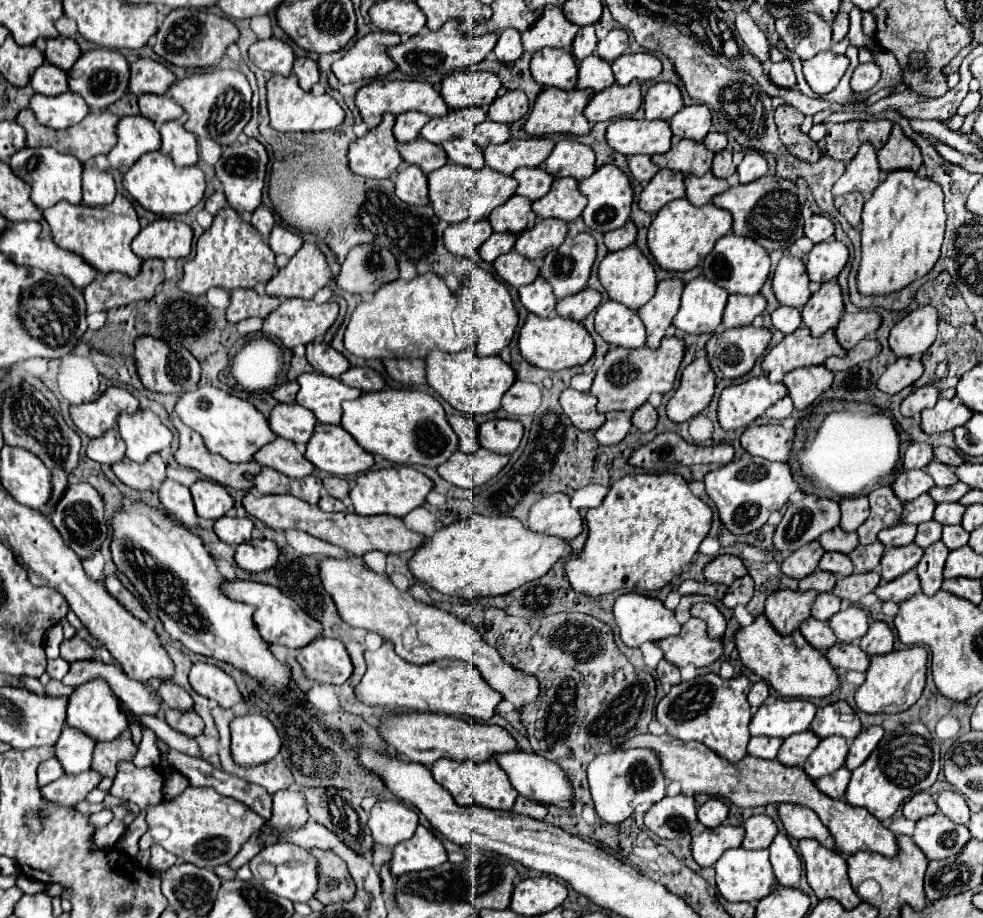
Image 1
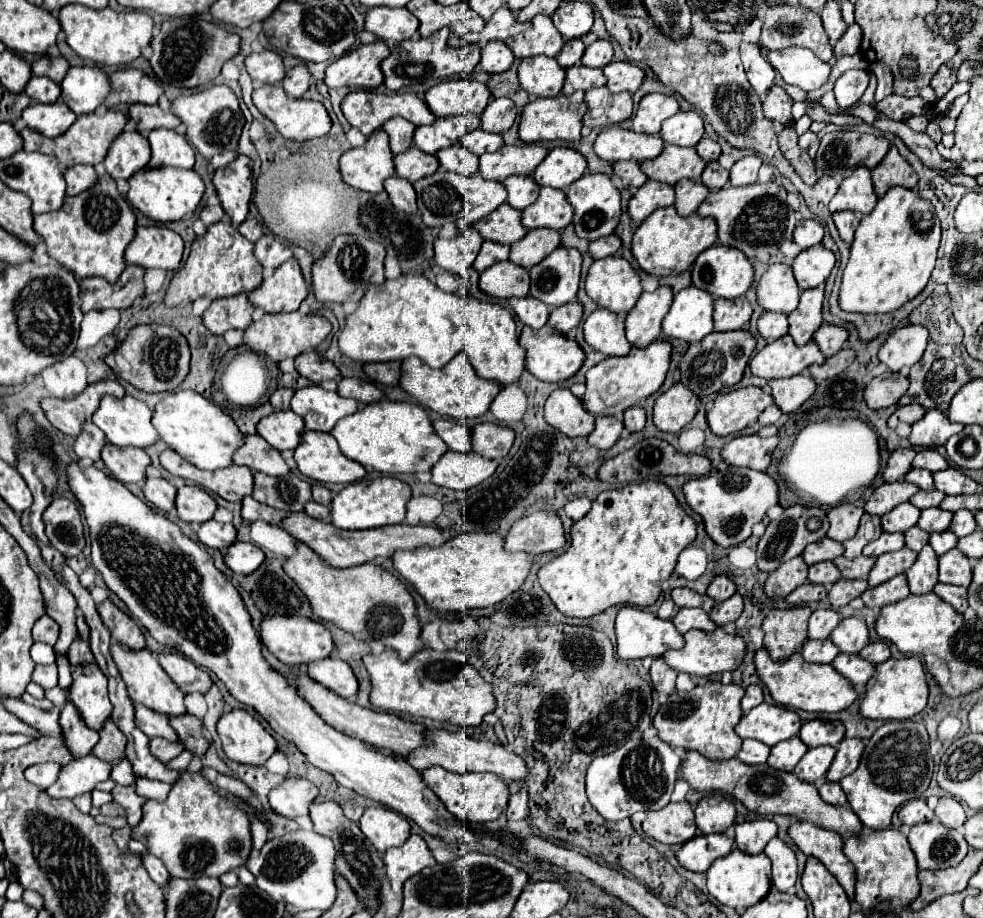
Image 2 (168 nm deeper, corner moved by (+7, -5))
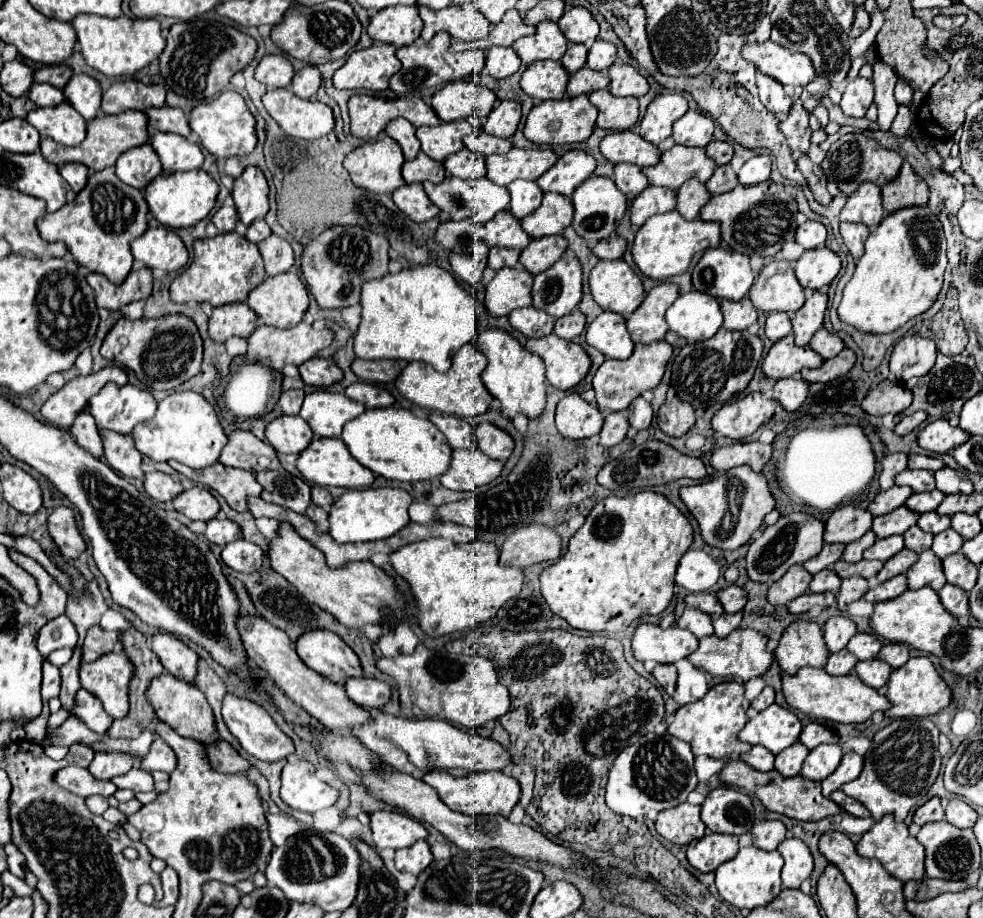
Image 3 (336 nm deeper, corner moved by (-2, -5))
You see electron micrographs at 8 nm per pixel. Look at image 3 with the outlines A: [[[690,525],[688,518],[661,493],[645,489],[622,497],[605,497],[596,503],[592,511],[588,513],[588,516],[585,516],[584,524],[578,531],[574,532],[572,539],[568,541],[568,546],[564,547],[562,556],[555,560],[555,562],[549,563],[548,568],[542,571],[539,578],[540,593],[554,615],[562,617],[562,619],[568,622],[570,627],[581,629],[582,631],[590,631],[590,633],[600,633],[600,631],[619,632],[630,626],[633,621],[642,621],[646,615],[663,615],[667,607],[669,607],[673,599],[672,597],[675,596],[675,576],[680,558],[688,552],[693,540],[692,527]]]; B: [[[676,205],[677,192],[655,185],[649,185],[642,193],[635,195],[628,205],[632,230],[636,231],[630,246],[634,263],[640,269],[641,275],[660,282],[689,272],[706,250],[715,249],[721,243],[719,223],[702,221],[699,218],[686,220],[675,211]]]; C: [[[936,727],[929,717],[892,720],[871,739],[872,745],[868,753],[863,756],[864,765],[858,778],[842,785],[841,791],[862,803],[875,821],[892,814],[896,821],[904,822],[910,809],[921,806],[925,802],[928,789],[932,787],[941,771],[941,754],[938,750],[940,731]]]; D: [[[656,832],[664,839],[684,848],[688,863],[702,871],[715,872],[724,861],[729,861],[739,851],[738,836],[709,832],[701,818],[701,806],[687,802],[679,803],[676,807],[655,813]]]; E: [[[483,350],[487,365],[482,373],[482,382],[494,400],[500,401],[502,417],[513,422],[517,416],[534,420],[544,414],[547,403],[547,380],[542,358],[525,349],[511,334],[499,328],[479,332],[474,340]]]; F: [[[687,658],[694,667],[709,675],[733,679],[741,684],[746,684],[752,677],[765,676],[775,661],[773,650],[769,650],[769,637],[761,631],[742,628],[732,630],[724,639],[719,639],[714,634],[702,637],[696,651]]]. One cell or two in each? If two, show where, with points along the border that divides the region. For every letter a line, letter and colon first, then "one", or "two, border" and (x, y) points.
A: one
B: two, border (674, 210), (650, 216), (635, 230)
C: one
D: two, border (708, 831), (695, 839), (683, 847)
E: one
F: one

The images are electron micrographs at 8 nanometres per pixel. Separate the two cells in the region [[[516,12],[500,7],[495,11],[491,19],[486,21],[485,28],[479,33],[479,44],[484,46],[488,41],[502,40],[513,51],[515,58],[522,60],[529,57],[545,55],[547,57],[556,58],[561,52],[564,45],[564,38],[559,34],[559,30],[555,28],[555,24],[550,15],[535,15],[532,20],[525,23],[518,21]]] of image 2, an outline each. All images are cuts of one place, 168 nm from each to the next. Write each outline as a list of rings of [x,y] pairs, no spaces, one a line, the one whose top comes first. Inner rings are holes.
[[[500,7],[498,11],[495,11],[491,19],[486,21],[485,28],[479,33],[478,43],[480,46],[484,46],[488,41],[493,40],[506,41],[512,35],[527,31],[527,28],[531,27],[530,21],[520,23],[516,14],[507,7]]]
[[[535,15],[530,23],[531,27],[527,31],[506,40],[515,58],[522,60],[539,55],[556,58],[563,48],[564,38],[555,28],[551,16]]]

